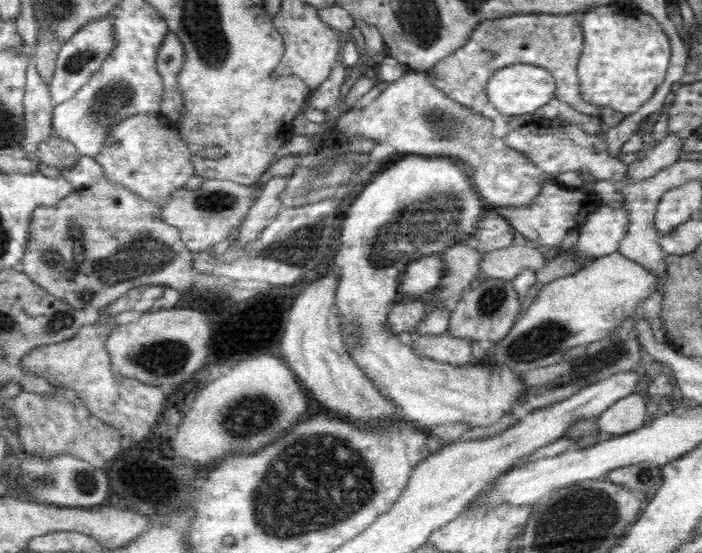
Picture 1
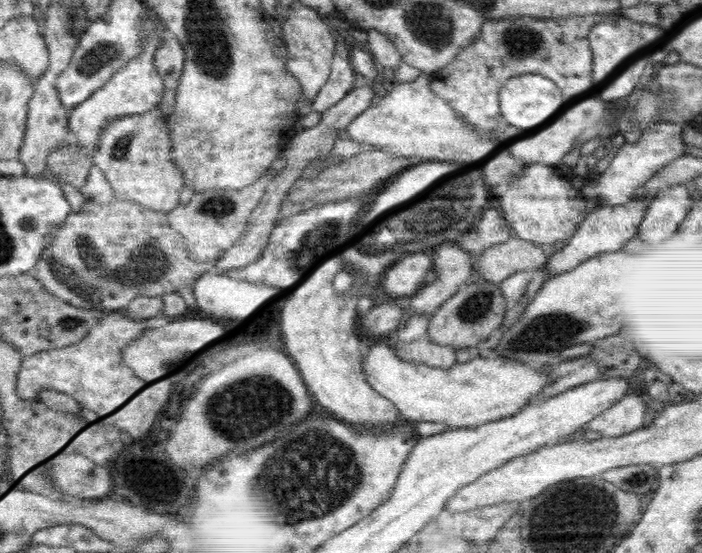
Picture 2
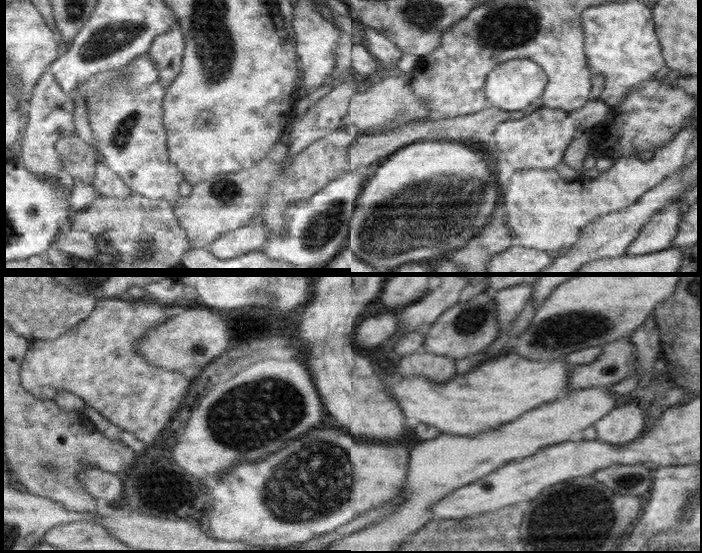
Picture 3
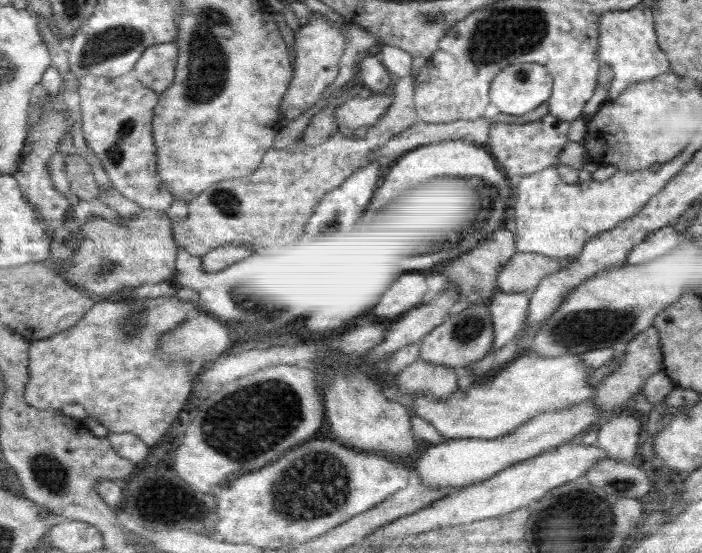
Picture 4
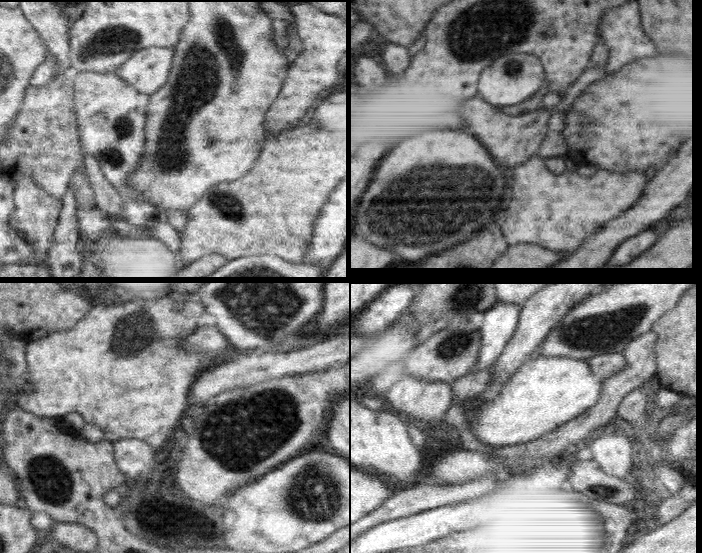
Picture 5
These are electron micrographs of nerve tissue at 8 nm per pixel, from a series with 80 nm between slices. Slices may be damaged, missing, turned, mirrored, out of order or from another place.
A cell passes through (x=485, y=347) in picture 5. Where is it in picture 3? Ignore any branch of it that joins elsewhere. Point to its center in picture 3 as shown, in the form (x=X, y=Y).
(x=511, y=302)

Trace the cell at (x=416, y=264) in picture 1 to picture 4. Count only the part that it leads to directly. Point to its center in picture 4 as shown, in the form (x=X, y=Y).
(x=405, y=294)

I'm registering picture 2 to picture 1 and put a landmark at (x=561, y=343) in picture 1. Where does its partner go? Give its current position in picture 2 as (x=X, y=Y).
(x=556, y=340)

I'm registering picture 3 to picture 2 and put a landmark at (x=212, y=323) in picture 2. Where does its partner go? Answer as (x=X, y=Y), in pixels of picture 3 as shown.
(x=208, y=310)

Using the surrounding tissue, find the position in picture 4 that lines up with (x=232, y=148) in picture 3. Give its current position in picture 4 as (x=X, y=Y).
(x=226, y=157)

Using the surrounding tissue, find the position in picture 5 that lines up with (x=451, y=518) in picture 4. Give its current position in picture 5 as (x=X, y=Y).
(x=445, y=525)

